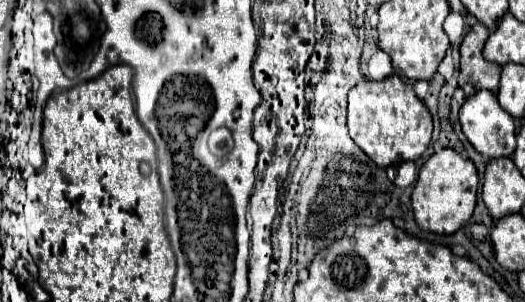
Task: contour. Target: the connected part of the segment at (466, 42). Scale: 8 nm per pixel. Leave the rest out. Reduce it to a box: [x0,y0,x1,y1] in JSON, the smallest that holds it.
[459,23,501,97]

